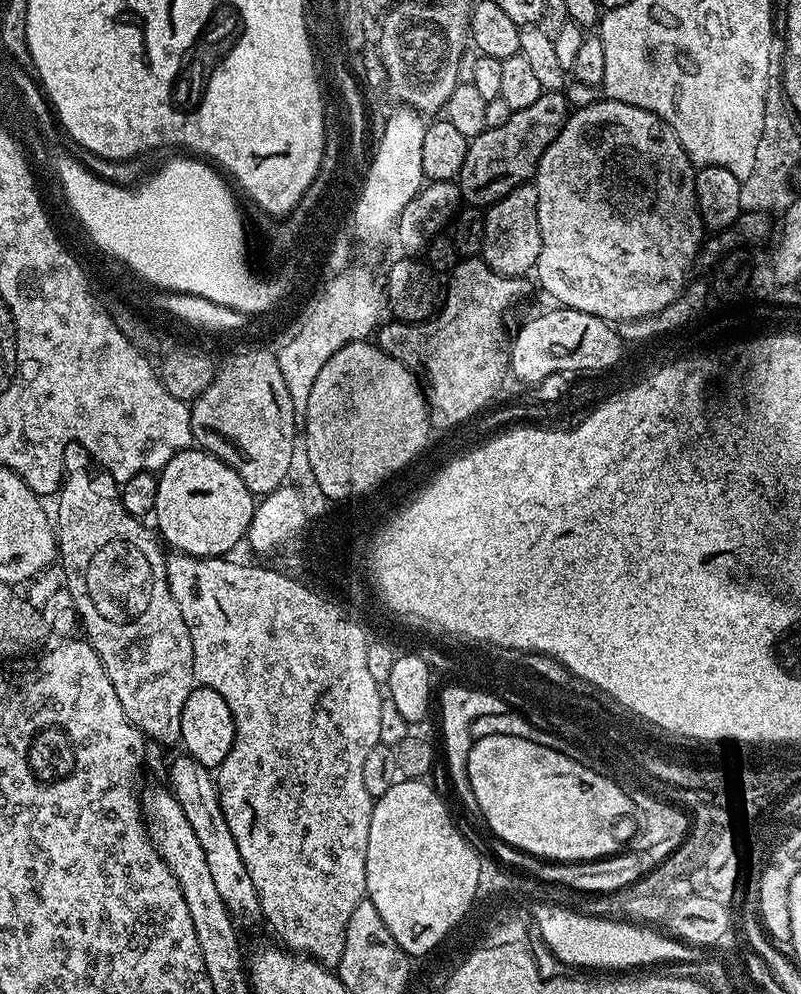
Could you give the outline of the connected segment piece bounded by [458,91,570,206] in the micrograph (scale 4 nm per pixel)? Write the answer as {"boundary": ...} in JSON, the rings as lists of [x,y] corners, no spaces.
{"boundary":[[[544,91],[538,98],[538,102],[526,106],[526,110],[514,112],[510,118],[506,118],[506,122],[502,122],[502,126],[485,128],[482,134],[469,140],[466,160],[462,162],[458,177],[458,192],[463,203],[468,206],[489,206],[502,199],[504,195],[510,194],[520,184],[529,183],[535,177],[536,167],[540,164],[542,154],[546,154],[550,142],[554,142],[554,138],[558,138],[569,115],[570,105],[563,91]]]}

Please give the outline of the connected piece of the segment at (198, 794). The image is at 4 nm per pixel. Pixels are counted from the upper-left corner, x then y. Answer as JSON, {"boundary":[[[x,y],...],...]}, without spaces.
{"boundary":[[[179,755],[173,758],[172,769],[168,772],[172,779],[170,791],[176,797],[178,806],[182,806],[186,822],[190,822],[190,827],[194,829],[194,835],[202,846],[202,854],[206,854],[206,863],[218,895],[222,897],[222,902],[226,902],[228,912],[237,925],[261,923],[258,890],[254,890],[254,882],[250,882],[246,862],[242,862],[242,854],[238,854],[238,842],[234,842],[234,834],[230,834],[230,825],[226,823],[226,814],[222,814],[213,773],[203,768],[192,756]]]}

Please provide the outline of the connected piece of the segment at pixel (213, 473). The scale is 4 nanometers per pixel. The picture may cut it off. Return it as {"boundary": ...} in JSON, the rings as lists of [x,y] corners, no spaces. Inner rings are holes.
{"boundary":[[[193,446],[187,448],[185,452],[174,454],[174,458],[170,458],[170,462],[166,462],[166,466],[161,468],[158,473],[158,498],[156,499],[156,511],[154,513],[154,521],[160,527],[159,535],[164,535],[163,543],[165,545],[173,544],[171,547],[177,552],[185,552],[188,556],[223,556],[227,557],[228,552],[236,543],[243,541],[248,535],[248,527],[252,521],[252,516],[256,513],[257,501],[252,495],[252,491],[244,485],[242,478],[238,478],[238,474],[230,466],[226,466],[226,462],[219,460],[217,456],[211,456],[209,452],[201,450],[199,447]]]}

